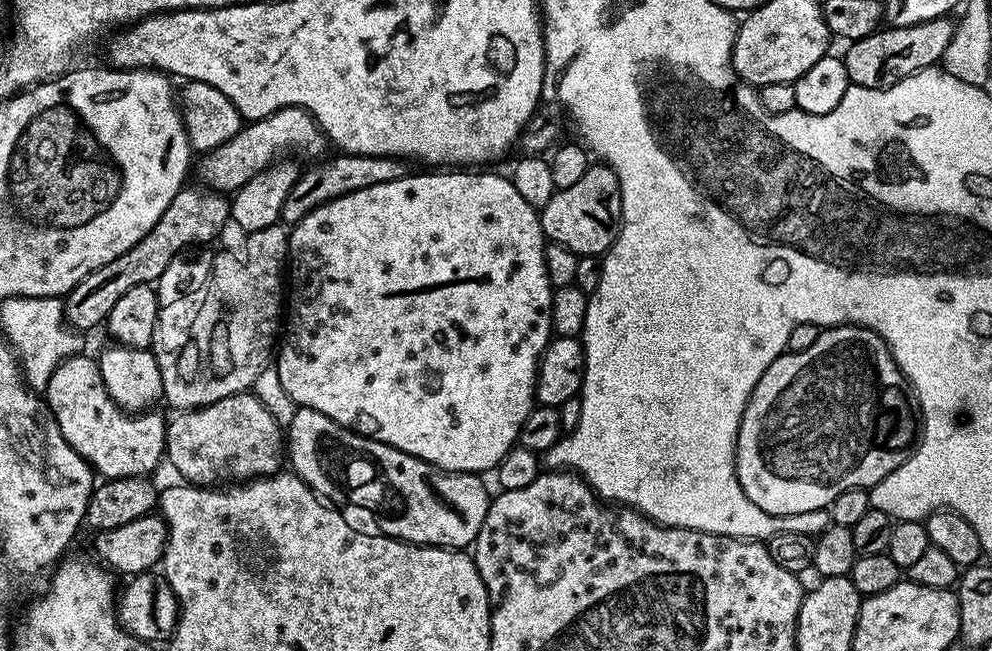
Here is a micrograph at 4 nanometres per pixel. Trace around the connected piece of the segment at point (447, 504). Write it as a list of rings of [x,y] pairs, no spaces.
[[[297,407],[294,420],[286,427],[286,456],[289,461],[292,459],[291,471],[318,499],[318,506],[325,511],[334,510],[342,514],[351,529],[365,527],[366,512],[369,512],[380,527],[377,529],[395,540],[406,540],[409,544],[423,544],[430,548],[464,550],[475,545],[478,530],[482,530],[482,522],[486,522],[490,491],[477,473],[444,472],[422,458],[414,458],[394,446],[344,428],[313,408]]]

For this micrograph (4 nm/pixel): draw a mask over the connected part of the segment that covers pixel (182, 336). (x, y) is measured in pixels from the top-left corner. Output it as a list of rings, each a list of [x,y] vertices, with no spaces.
[[[277,222],[266,226],[266,230],[249,232],[243,237],[244,244],[237,246],[233,252],[217,251],[212,257],[212,273],[210,278],[200,289],[198,295],[187,304],[183,299],[178,302],[170,302],[160,309],[160,319],[156,322],[156,338],[154,341],[154,353],[161,370],[163,399],[169,400],[176,410],[187,410],[208,407],[219,399],[230,398],[231,395],[247,393],[253,387],[255,380],[269,367],[274,356],[274,349],[278,344],[278,337],[282,332],[282,313],[286,308],[286,265],[288,263],[288,234],[289,229],[283,223]]]

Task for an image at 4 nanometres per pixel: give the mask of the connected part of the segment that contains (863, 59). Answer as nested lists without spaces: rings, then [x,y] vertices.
[[[939,16],[905,28],[885,27],[866,38],[853,40],[842,52],[846,74],[852,84],[863,88],[889,88],[919,68],[931,68],[941,63],[943,52],[950,44],[957,25],[948,16]]]

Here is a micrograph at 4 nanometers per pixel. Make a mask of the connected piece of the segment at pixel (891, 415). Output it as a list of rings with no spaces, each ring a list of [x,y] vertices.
[[[837,324],[834,328],[826,328],[821,331],[820,336],[814,342],[814,346],[806,346],[806,350],[801,352],[785,351],[783,356],[779,356],[777,360],[762,374],[762,378],[754,386],[752,396],[748,399],[746,410],[742,414],[742,422],[740,429],[736,435],[736,477],[742,486],[742,490],[746,494],[746,498],[750,498],[750,502],[754,502],[754,506],[758,506],[758,510],[766,510],[766,514],[771,516],[807,516],[810,510],[818,510],[819,508],[827,509],[834,502],[834,498],[838,498],[838,494],[842,494],[846,490],[854,490],[855,488],[863,488],[870,490],[878,482],[882,482],[882,478],[886,478],[886,474],[890,474],[894,470],[898,470],[898,466],[902,466],[902,462],[908,459],[910,449],[913,447],[914,441],[918,436],[918,408],[914,403],[913,393],[910,391],[910,385],[904,379],[904,375],[900,373],[900,367],[896,364],[896,359],[892,357],[892,350],[887,342],[874,330],[869,328],[859,328],[856,324]]]

